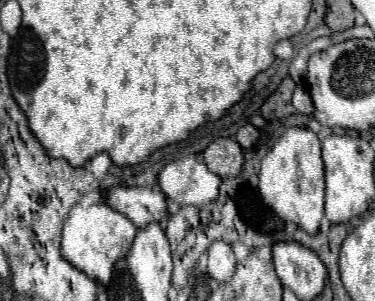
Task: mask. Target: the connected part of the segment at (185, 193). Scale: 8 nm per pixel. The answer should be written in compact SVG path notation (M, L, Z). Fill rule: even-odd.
M184 156L168 162L156 176L164 196L180 206L204 206L218 196L220 176L212 174L198 156Z

